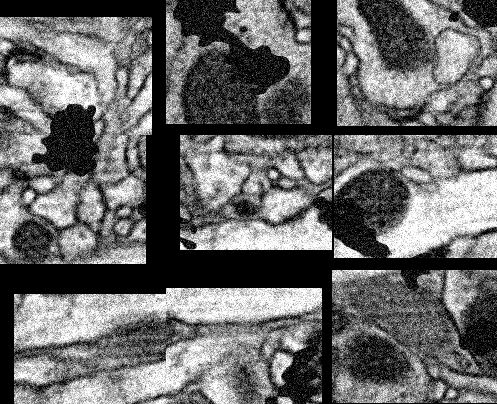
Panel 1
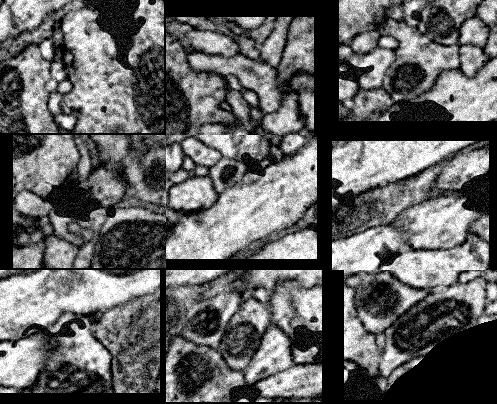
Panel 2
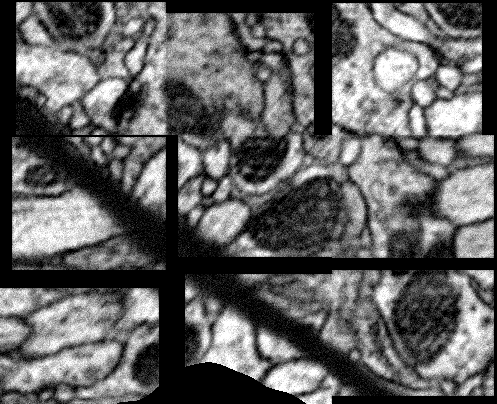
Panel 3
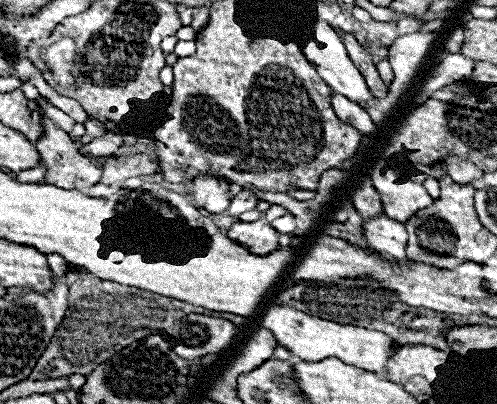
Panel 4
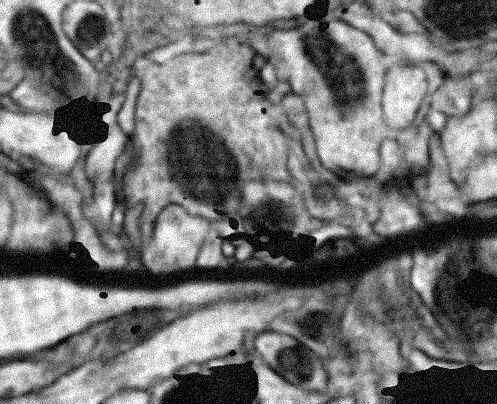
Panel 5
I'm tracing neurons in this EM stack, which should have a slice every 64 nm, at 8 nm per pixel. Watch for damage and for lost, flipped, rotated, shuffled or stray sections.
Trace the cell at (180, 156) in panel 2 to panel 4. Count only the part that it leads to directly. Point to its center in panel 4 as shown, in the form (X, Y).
(246, 201)

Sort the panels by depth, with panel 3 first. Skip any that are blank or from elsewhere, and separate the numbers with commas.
3, 5, 2, 1, 4

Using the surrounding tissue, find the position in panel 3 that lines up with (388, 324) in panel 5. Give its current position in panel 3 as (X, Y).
(340, 335)

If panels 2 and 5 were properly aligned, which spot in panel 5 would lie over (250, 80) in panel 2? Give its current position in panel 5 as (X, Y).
(106, 206)

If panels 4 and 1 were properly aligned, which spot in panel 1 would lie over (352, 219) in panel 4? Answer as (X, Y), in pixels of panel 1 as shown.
(108, 230)

